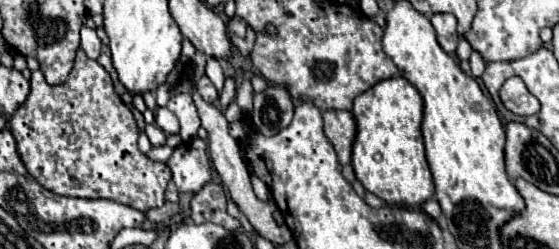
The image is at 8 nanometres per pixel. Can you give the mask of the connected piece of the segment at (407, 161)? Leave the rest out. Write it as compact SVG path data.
M388 78L366 90L354 100L354 116L358 124L352 148L352 166L362 186L382 198L390 206L418 208L434 196L434 180L424 156L422 142L422 110L420 92L406 78Z

